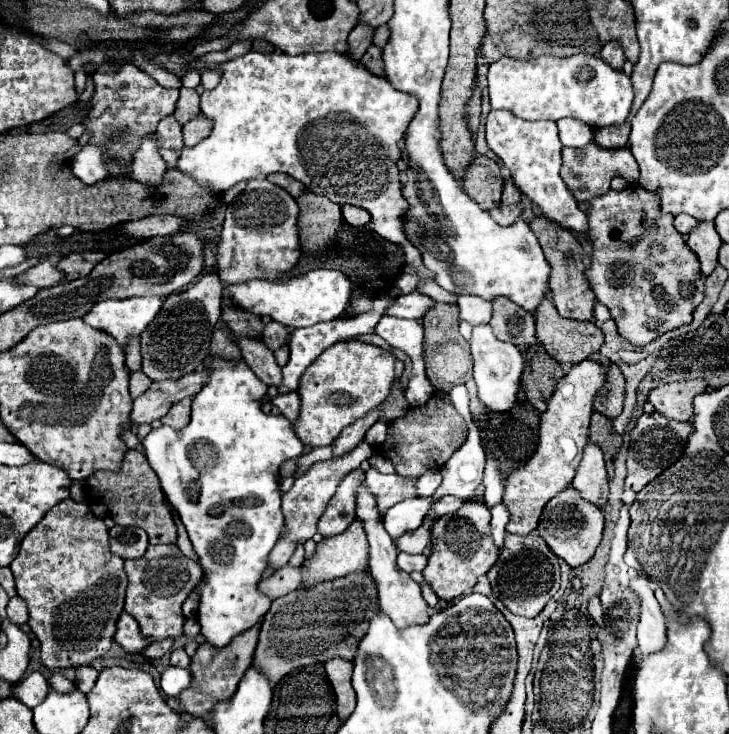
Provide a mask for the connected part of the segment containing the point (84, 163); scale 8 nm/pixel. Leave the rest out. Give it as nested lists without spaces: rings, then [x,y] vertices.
[[[87,144],[83,146],[71,160],[71,172],[83,182],[83,184],[95,184],[107,178],[107,168],[103,160],[103,152],[99,148]]]

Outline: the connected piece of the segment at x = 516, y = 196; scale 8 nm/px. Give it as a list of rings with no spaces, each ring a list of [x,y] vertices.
[[[507,178],[505,180],[505,188],[503,188],[503,206],[511,206],[511,204],[519,204],[521,202],[521,192],[515,188],[515,184]]]

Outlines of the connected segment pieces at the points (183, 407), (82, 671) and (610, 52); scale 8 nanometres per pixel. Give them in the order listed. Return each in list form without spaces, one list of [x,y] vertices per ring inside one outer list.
[[[191,398],[177,402],[177,404],[167,412],[167,416],[161,418],[161,424],[167,424],[167,426],[171,426],[171,428],[175,428],[175,430],[181,430],[183,426],[189,424],[189,414],[191,414]]]
[[[81,666],[75,670],[75,678],[77,678],[77,688],[85,694],[91,692],[91,688],[95,686],[95,680],[97,680],[97,670],[89,668],[89,666]]]
[[[607,42],[607,46],[603,46],[603,50],[601,50],[599,56],[601,56],[611,68],[615,68],[615,70],[621,70],[623,64],[625,64],[625,54],[623,54],[621,46],[615,44],[615,42]]]

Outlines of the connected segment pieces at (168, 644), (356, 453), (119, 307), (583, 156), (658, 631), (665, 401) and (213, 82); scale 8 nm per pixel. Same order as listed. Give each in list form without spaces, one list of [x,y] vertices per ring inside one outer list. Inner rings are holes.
[[[167,638],[162,641],[153,642],[142,652],[142,656],[148,660],[161,658],[171,649],[174,641],[174,638]]]
[[[361,442],[351,454],[345,454],[341,458],[333,458],[327,462],[317,462],[313,464],[307,472],[303,472],[299,478],[295,478],[295,484],[291,486],[289,492],[283,492],[283,516],[285,516],[285,528],[287,534],[283,538],[277,540],[275,548],[271,550],[269,556],[269,564],[279,570],[281,566],[285,566],[289,562],[289,558],[293,556],[297,544],[301,540],[309,540],[315,532],[317,532],[317,522],[321,518],[321,514],[325,512],[329,500],[333,498],[337,486],[341,484],[341,480],[355,468],[361,466],[363,460],[367,460],[371,456],[371,446],[367,442]]]
[[[157,296],[101,300],[83,316],[83,322],[105,330],[121,346],[125,346],[131,336],[139,336],[143,328],[147,328],[147,324],[157,316],[161,304],[161,298]]]
[[[589,142],[583,148],[563,148],[563,166],[561,166],[561,178],[565,180],[567,188],[571,188],[577,202],[589,202],[597,196],[603,196],[611,190],[611,180],[615,176],[621,176],[629,180],[631,184],[639,178],[639,166],[629,150],[629,146],[623,148],[603,148],[597,142]]]
[[[633,580],[631,588],[635,588],[635,592],[639,592],[641,598],[641,618],[637,624],[639,650],[643,656],[649,656],[653,652],[663,650],[667,644],[665,616],[657,598],[653,596],[653,590],[647,586],[645,580]]]
[[[687,380],[687,382],[673,382],[655,388],[649,394],[649,402],[659,410],[663,416],[687,422],[693,418],[693,398],[705,392],[709,384],[705,380]]]
[[[205,68],[203,72],[201,72],[201,86],[205,88],[205,90],[213,90],[217,84],[219,84],[219,70],[217,68]]]

